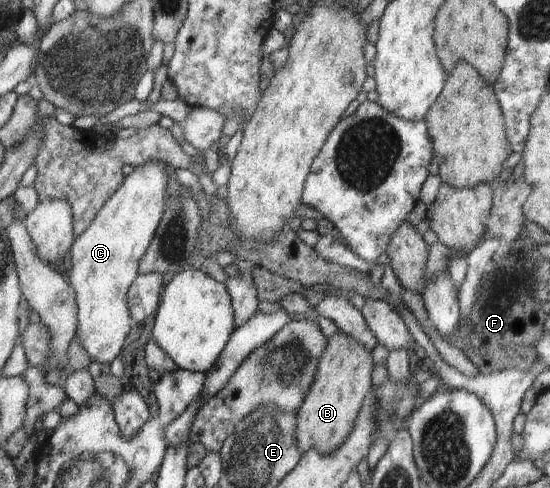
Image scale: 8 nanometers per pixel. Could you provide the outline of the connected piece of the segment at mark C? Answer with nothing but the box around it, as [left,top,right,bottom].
[64,159,169,365]

